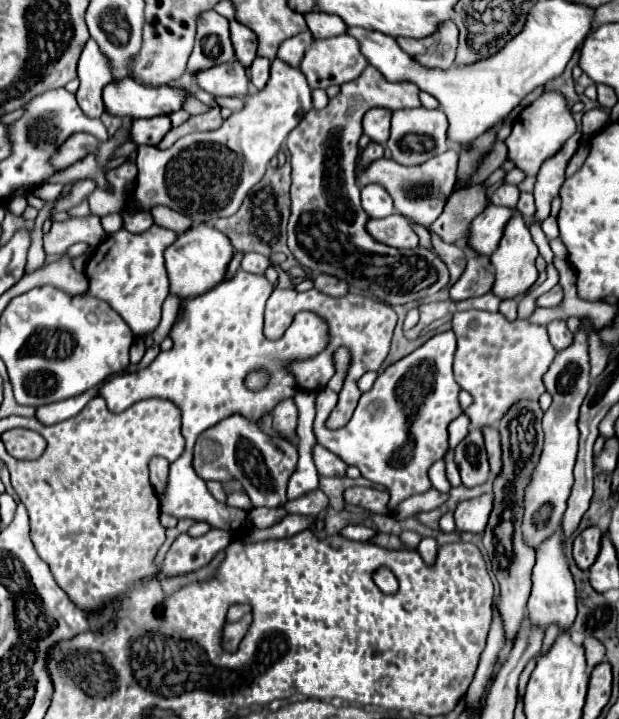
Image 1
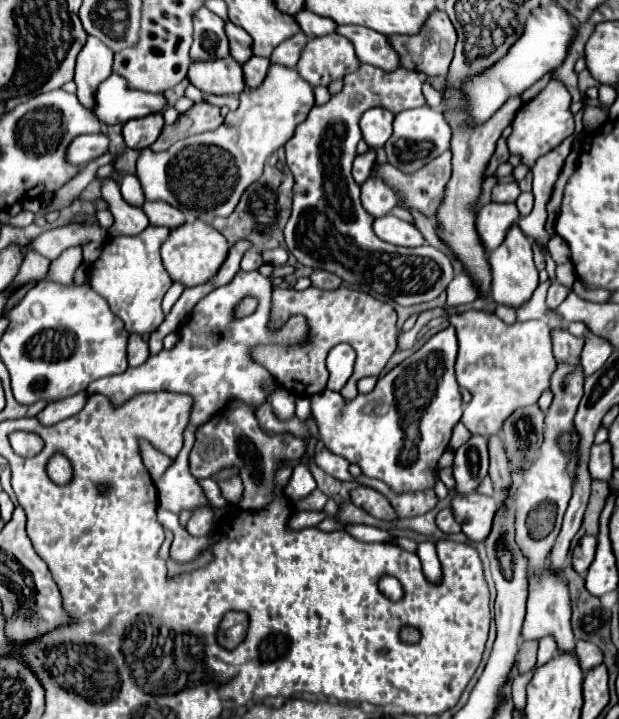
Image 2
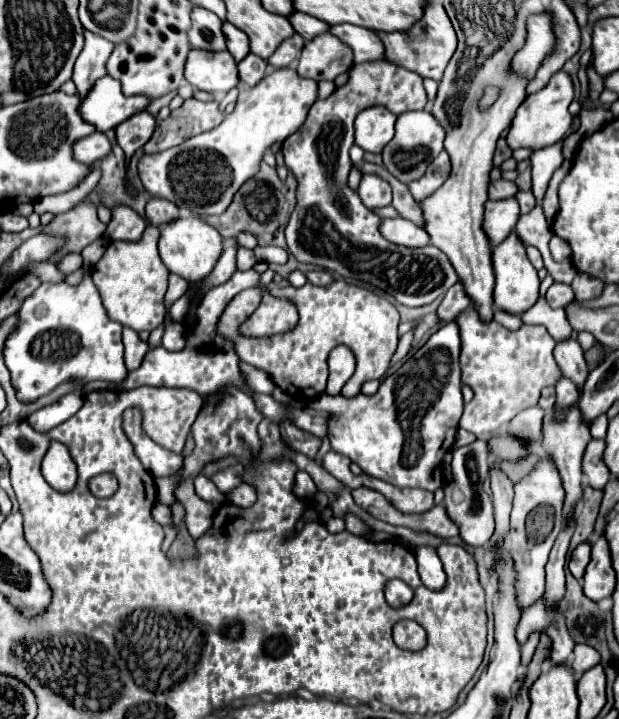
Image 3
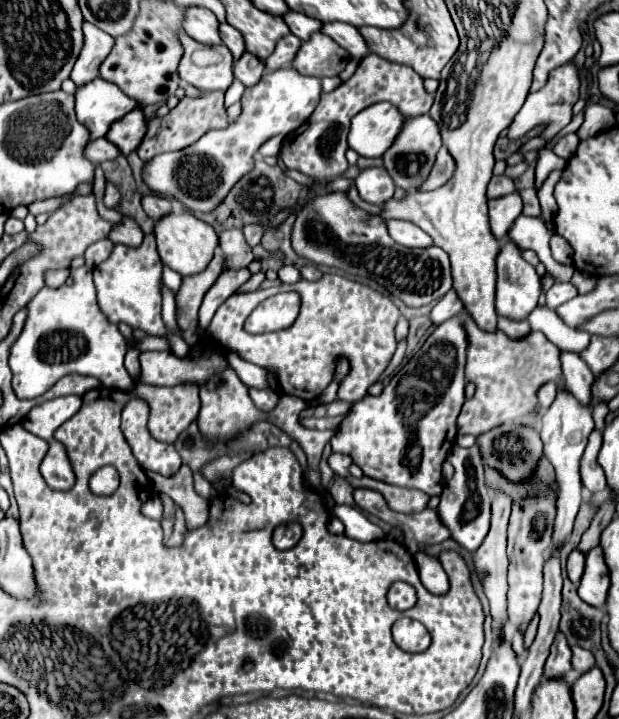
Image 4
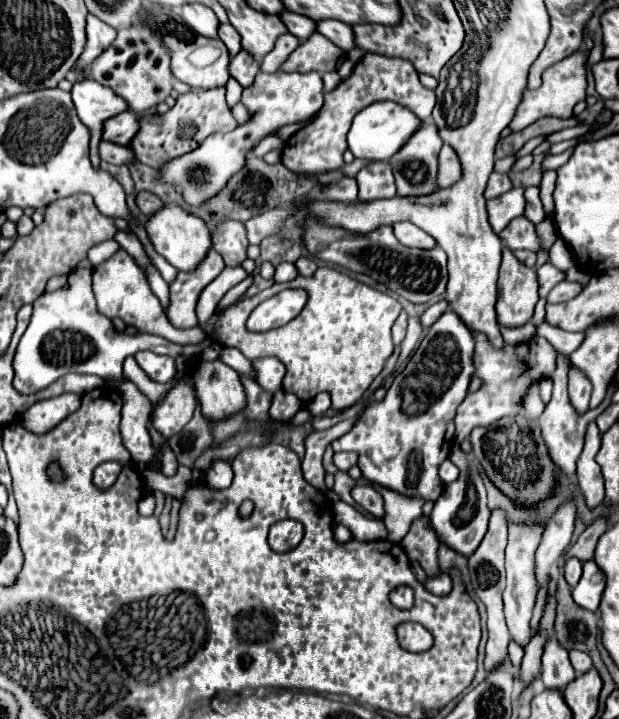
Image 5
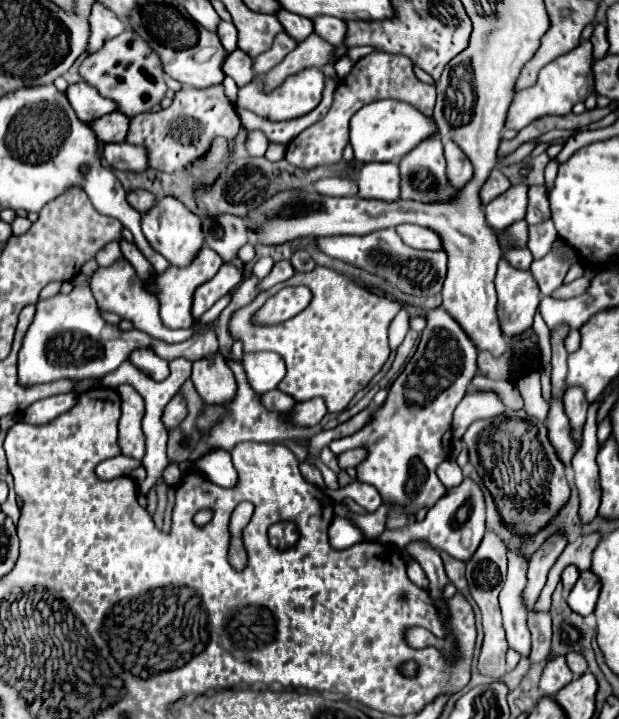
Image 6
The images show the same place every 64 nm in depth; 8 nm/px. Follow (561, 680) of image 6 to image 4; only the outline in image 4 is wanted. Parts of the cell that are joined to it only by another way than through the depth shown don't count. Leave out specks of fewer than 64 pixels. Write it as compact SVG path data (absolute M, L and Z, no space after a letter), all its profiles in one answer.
M558 632L554 644L550 646L550 656L544 664L544 678L566 678L572 670L570 666L570 646L566 646L566 638Z

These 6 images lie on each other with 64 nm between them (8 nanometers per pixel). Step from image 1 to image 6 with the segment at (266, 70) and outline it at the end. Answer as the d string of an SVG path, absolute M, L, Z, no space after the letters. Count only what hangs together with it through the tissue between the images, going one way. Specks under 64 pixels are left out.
M234 50L232 54L226 54L224 58L224 66L222 66L224 74L230 76L236 86L246 86L248 82L252 82L254 78L254 70L252 70L252 58L248 54L244 54L242 50Z

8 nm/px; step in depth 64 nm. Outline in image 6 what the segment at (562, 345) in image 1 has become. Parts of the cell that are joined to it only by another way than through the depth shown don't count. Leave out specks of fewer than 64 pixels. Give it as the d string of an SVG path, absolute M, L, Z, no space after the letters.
M570 388L564 394L564 412L570 420L570 434L572 440L576 442L576 446L580 448L580 436L582 436L582 428L586 422L586 410L588 410L588 402L584 398L584 390L580 388Z

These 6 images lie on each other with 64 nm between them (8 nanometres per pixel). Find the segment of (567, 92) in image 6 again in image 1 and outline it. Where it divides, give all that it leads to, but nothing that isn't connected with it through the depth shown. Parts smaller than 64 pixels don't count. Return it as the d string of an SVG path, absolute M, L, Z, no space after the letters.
M546 90L540 98L536 98L530 106L526 106L518 118L514 120L512 134L506 138L508 146L508 158L526 172L526 176L536 176L540 164L554 156L564 142L576 132L576 122L572 118L572 112L568 110L566 98L558 90Z

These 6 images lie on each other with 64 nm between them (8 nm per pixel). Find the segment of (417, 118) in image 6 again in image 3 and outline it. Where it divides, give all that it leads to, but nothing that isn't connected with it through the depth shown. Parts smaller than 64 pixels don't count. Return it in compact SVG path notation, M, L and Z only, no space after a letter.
M372 106L362 110L354 122L354 144L364 152L380 154L382 148L394 136L396 114L392 114L386 106Z

